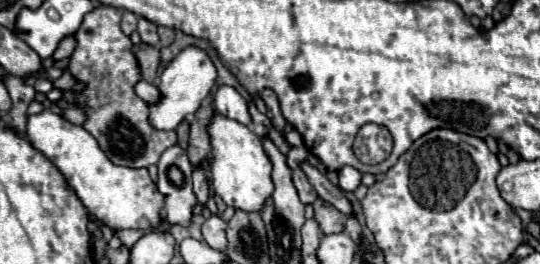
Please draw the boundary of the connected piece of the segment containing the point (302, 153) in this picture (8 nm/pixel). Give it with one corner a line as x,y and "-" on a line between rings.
292,147
292,149
288,151
288,155
286,155
288,165
290,165
292,169
296,169
298,165
302,165
302,163
306,161
306,157
308,157
308,149
306,149
306,147

